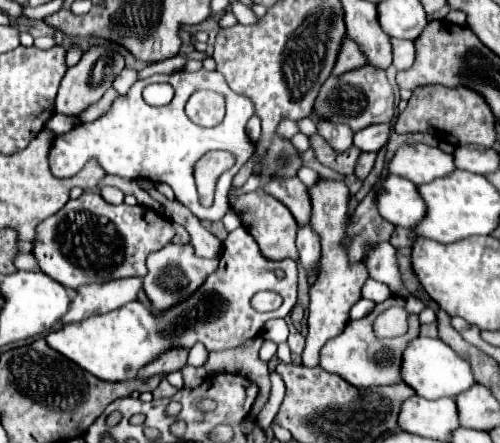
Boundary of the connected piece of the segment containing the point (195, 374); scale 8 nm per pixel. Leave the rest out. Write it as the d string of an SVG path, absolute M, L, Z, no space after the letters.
M186 364L180 372L182 372L184 384L186 384L188 388L194 388L194 386L202 384L202 380L204 380L204 376L206 376L206 370L204 370L204 368L194 368L194 366L190 366L190 364Z

